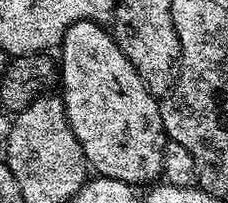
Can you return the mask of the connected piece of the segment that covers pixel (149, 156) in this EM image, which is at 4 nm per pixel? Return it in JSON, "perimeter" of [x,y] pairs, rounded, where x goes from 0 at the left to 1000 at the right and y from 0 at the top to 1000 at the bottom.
{"perimeter":[[[386,94],[338,103],[285,163],[250,251],[250,291],[268,315],[268,429],[276,409],[268,483],[285,517],[285,557],[373,754],[395,837],[421,867],[548,892],[579,911],[675,906],[715,857],[715,759],[724,714],[741,695],[715,645],[697,552],[702,493],[667,468],[654,433],[618,399],[566,281],[531,261],[531,241],[504,212],[500,167],[465,128]]]}

